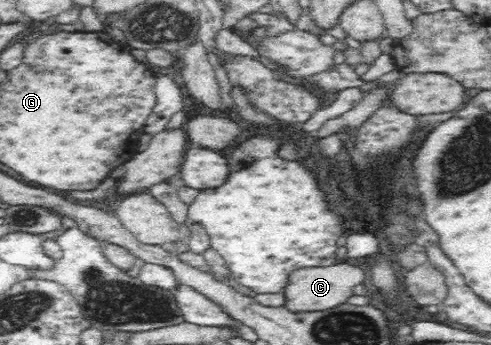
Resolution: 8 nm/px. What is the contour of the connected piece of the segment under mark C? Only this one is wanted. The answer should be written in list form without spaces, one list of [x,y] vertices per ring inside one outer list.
[[[340,261],[336,265],[327,267],[304,267],[291,273],[286,289],[283,294],[286,296],[286,307],[290,311],[322,311],[346,303],[350,297],[350,285],[362,283],[364,268],[360,261]]]

